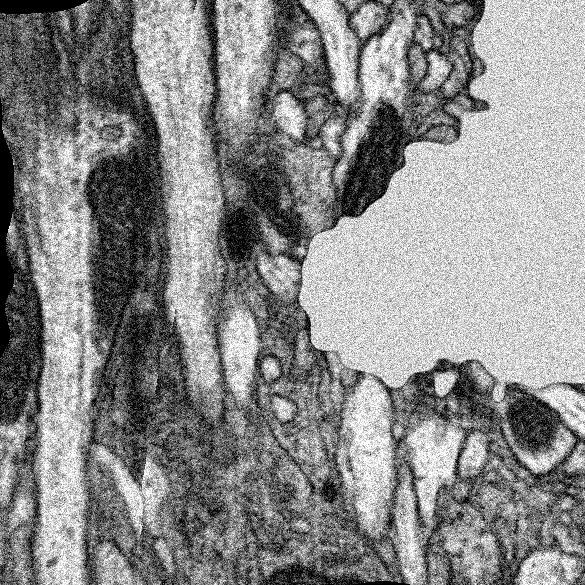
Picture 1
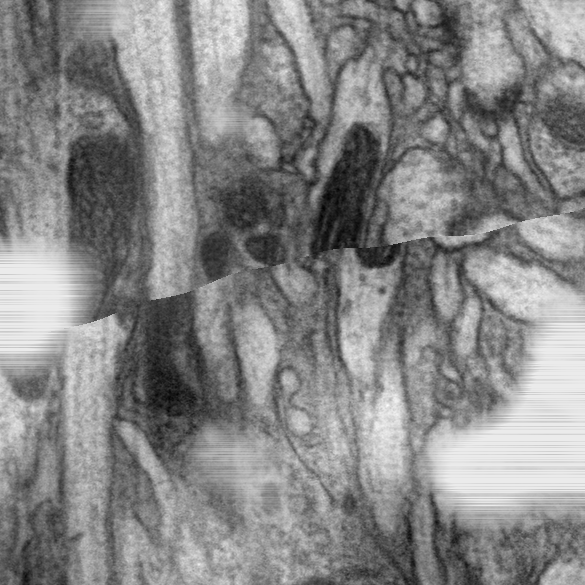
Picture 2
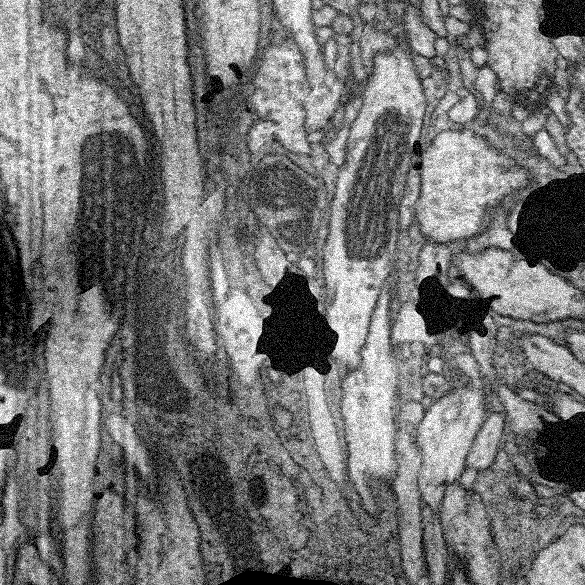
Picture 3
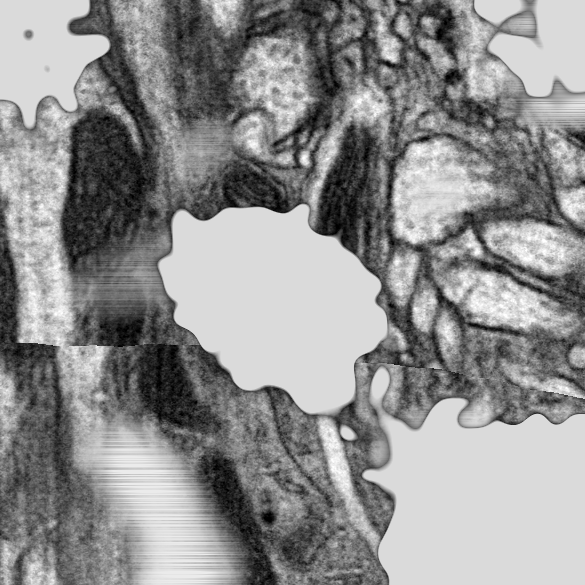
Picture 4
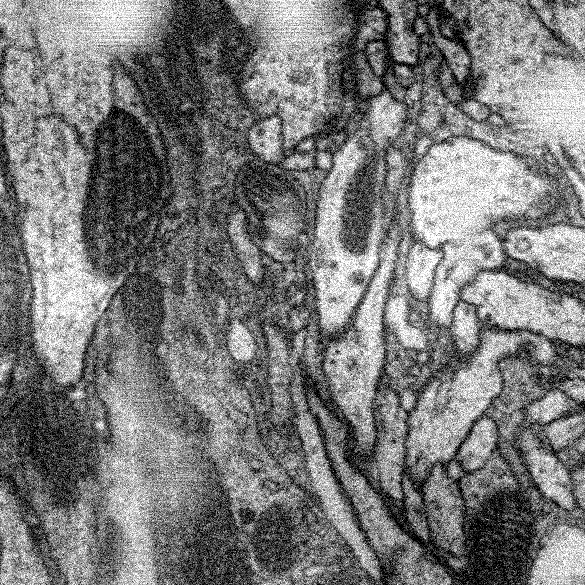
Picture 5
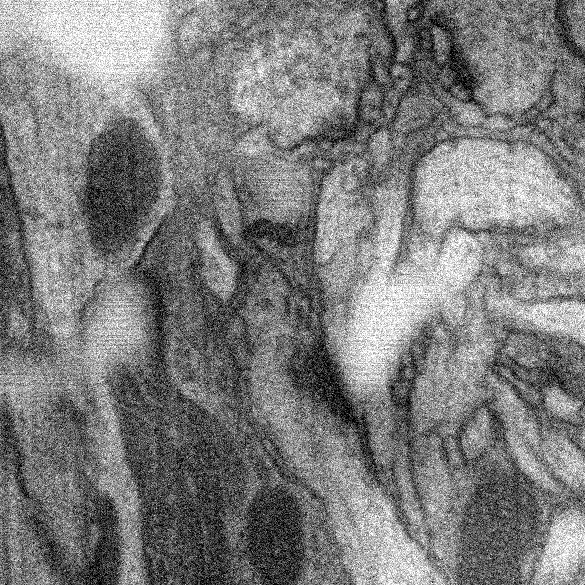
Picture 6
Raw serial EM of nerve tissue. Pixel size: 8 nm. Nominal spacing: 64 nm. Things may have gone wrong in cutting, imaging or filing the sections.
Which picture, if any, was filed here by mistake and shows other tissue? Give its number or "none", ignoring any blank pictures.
none

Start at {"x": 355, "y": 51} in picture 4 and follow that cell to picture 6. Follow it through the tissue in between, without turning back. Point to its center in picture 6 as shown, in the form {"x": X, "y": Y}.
{"x": 380, "y": 64}

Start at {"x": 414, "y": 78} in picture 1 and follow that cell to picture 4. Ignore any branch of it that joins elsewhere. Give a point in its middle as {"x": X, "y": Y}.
{"x": 388, "y": 76}

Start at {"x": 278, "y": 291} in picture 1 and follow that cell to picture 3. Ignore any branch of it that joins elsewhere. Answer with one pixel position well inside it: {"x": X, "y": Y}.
{"x": 277, "y": 270}

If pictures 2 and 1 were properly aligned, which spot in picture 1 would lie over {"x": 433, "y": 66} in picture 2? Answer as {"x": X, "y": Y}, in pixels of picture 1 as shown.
{"x": 457, "y": 42}

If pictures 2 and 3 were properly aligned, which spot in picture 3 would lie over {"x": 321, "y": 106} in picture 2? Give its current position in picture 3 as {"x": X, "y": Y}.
{"x": 354, "y": 89}

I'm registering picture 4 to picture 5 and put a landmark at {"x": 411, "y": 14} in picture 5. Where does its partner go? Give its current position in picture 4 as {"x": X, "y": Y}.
{"x": 391, "y": 12}

